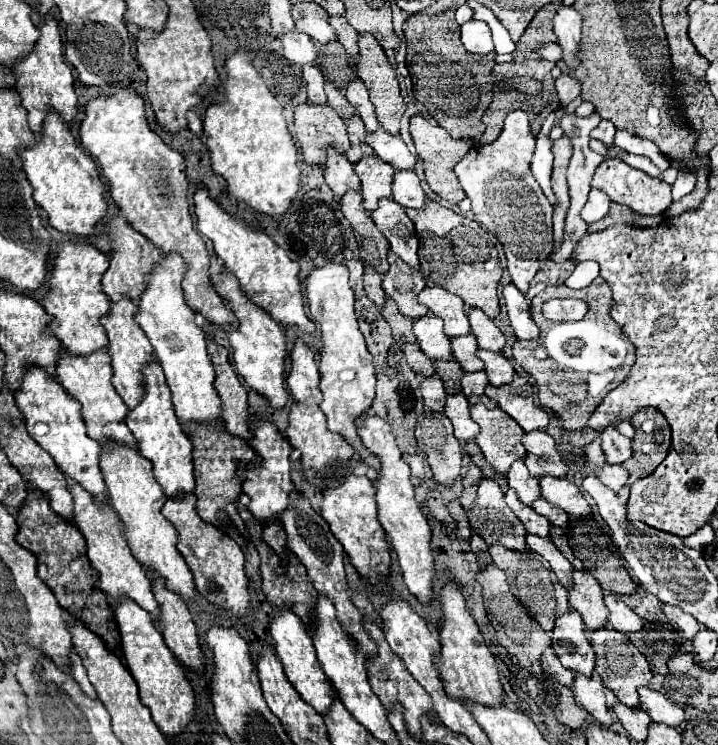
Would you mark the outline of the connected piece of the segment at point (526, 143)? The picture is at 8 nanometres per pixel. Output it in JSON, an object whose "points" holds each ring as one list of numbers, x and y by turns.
{"points":[[511,111,505,119,501,135,493,143,473,145,469,153,455,165,455,175,471,199,475,221,491,231,505,247,511,281,523,295,527,295,531,279,553,249,553,209,539,183,531,175,529,161,533,149,535,135,531,133,527,113]]}

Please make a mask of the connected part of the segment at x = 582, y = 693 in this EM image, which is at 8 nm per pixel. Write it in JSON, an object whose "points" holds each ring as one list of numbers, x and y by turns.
{"points":[[575,673,575,681,573,681,571,689,575,693,577,705,581,705,587,713,591,713,591,717,595,717,601,725,609,727,615,723,613,713,607,709,605,687,603,687,603,681,599,675,583,677,581,673]]}

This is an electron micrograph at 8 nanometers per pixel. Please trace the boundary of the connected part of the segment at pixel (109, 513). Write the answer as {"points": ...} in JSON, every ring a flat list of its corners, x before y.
{"points":[[67,479,67,487,69,487,69,493,73,495,73,523,79,527,79,531,85,537,87,557,89,557,91,565,97,569,97,573,99,573,99,587,107,595,111,595,113,599,117,599,121,595,131,597,145,611,149,611,151,617,157,617,159,609,157,609,157,601,155,601,155,597,151,593,151,579,143,571,139,561,133,557,127,541,125,541,123,533,121,533,119,517,117,517,115,509,111,507,109,499,107,501,97,501,95,497,91,497,91,493,83,491,83,487,73,479]]}

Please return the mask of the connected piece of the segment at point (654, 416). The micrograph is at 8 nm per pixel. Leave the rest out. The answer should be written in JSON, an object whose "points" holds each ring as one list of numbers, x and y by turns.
{"points":[[645,407,643,411,637,411,633,415,633,423,633,457,631,461,623,463,623,467,629,471,629,483,651,475,671,447,669,423,655,407]]}

